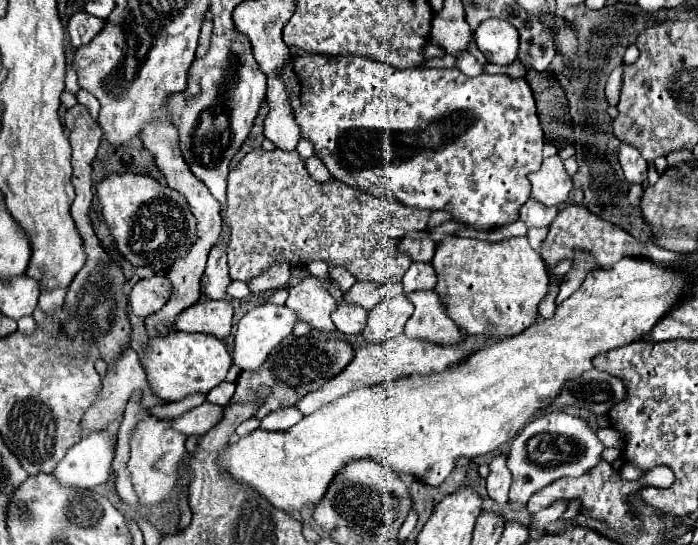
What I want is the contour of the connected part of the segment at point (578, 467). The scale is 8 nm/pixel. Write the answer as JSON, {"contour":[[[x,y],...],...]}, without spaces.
{"contour":[[[550,410],[536,416],[532,422],[524,426],[524,430],[514,438],[508,454],[508,464],[512,472],[512,488],[510,488],[510,506],[514,510],[526,506],[528,498],[564,476],[580,476],[588,468],[600,462],[600,452],[604,450],[602,442],[596,438],[592,428],[562,410]]]}

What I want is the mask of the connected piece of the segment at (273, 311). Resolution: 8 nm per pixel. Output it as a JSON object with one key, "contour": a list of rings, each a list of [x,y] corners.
{"contour":[[[262,304],[256,306],[254,310],[250,310],[240,322],[238,322],[238,330],[234,336],[234,364],[238,364],[242,370],[254,370],[260,368],[264,364],[264,360],[268,358],[268,354],[288,336],[292,334],[294,326],[298,322],[298,314],[292,308],[286,306],[276,306],[276,304]]]}

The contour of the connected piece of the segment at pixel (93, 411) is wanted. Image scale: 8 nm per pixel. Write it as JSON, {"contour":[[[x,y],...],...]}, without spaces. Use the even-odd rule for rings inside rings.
{"contour":[[[126,346],[126,348],[122,350],[122,354],[120,354],[114,362],[108,364],[108,372],[106,372],[106,376],[102,378],[102,390],[100,390],[96,402],[84,412],[84,418],[82,418],[82,434],[88,436],[88,434],[92,434],[92,432],[96,432],[96,430],[104,430],[110,422],[114,422],[116,418],[120,418],[134,390],[143,391],[143,406],[146,410],[149,410],[157,404],[167,403],[154,396],[149,390],[148,382],[146,382],[146,372],[142,370],[142,364],[140,364],[140,360],[138,360],[138,354],[136,354],[132,348]]]}

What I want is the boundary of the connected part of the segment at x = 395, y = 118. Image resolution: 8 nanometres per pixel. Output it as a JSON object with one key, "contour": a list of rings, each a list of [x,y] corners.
{"contour":[[[300,56],[290,58],[288,64],[282,68],[282,78],[288,86],[290,104],[294,110],[294,118],[300,126],[300,136],[314,142],[316,156],[322,158],[332,178],[342,180],[344,184],[352,184],[362,192],[370,192],[374,196],[394,196],[404,204],[412,204],[414,208],[428,208],[428,210],[448,210],[452,212],[454,220],[472,224],[476,228],[488,230],[496,226],[510,224],[518,218],[520,206],[530,198],[530,180],[528,174],[540,170],[542,166],[542,146],[546,142],[540,118],[536,114],[536,102],[532,90],[524,78],[512,78],[504,74],[480,74],[476,78],[464,76],[458,68],[410,68],[400,70],[390,64],[372,60],[372,58],[358,58],[358,56]]]}

